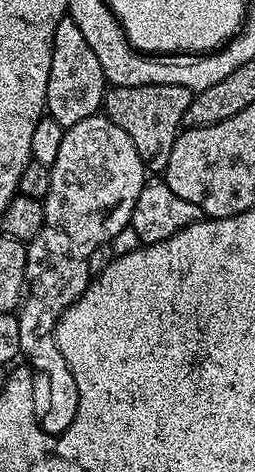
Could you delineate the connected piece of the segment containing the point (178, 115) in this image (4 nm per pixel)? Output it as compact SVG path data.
M145 85L144 87L114 87L104 98L105 116L116 123L116 127L128 131L132 143L136 143L136 151L142 157L147 170L158 175L168 163L168 155L172 155L172 147L183 128L184 113L192 98L188 87L179 85Z

